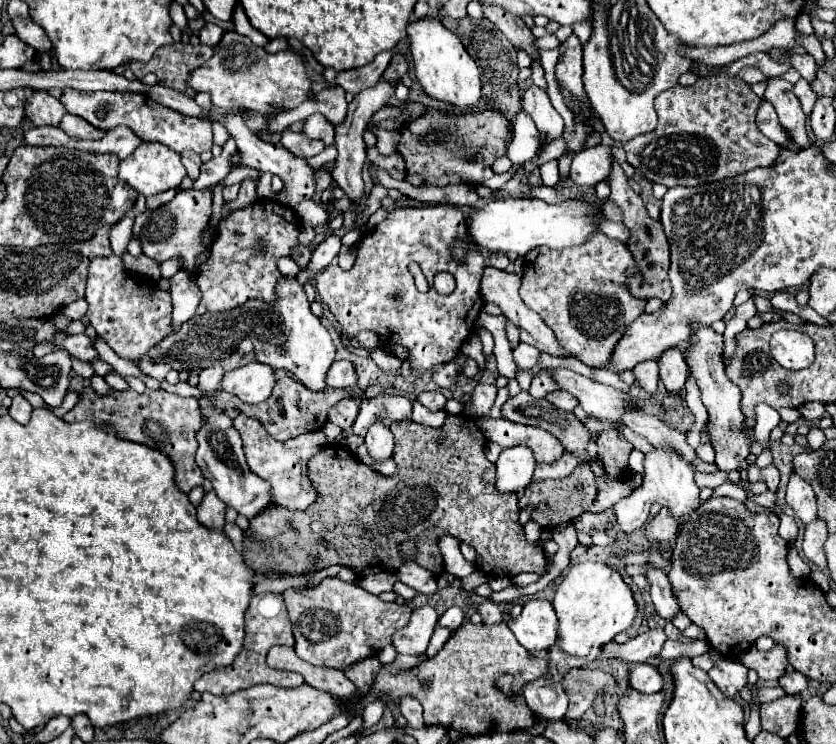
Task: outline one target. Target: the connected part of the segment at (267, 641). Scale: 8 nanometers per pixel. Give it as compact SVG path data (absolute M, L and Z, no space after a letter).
M256 594L250 600L250 608L246 610L246 648L242 650L242 656L234 660L230 668L220 668L218 672L208 672L200 680L196 680L194 690L198 692L210 692L210 694L232 694L236 690L250 688L260 682L268 682L274 686L284 686L284 688L294 688L304 682L304 678L298 672L284 672L284 670L274 670L266 664L266 652L276 646L294 646L294 634L290 628L290 620L286 614L286 604L282 600L282 594Z

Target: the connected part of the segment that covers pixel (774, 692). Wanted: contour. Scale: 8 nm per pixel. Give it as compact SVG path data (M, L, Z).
M766 687L760 688L758 691L758 699L760 703L771 702L779 698L779 696L786 695L781 687Z

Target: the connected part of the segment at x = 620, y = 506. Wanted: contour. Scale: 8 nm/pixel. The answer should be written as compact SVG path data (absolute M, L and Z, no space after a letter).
M656 448L654 452L646 454L644 458L644 482L640 488L636 488L632 492L632 496L628 496L626 500L620 500L614 506L616 512L616 520L620 524L620 530L616 528L616 532L634 532L643 526L643 514L645 505L652 504L652 502L660 502L664 508L670 510L672 516L676 516L678 524L688 522L690 516L700 508L702 498L700 498L700 488L694 482L694 470L686 468L686 464L682 464L682 460L678 460L678 456L674 456L674 452L662 452L662 448Z

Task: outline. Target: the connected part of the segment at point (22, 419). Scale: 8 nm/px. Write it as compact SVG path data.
M14 396L12 406L10 406L10 416L18 422L18 424L26 424L32 416L32 404L24 398L24 396Z

